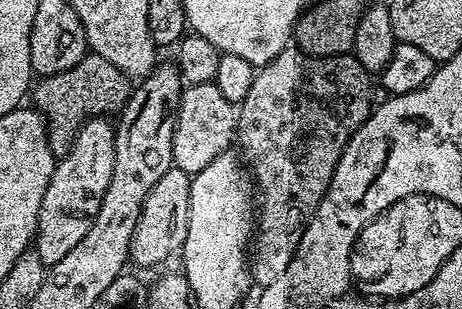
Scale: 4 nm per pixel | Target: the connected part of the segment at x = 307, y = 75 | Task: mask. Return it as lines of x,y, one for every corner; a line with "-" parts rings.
291,44
280,52
280,56
276,56
266,66
261,67
255,73
252,80
252,87
248,91
248,95
244,101
238,106
235,121
235,137
236,144
242,160
251,172
254,179
255,189
258,195
258,205
256,208
256,229
252,235
252,261
250,262
250,276
253,285
258,288
264,288
268,284
274,283
286,269
292,260
292,256
296,252
296,248
300,244
300,240
306,231
306,225
314,217
315,211
318,210
319,204
322,202
323,196
330,186
331,177
334,175
335,166
340,160
340,156
344,152
350,137
361,128
362,123
370,117
372,109
372,76
360,64
360,60
354,58
353,53
349,54
333,54
327,58
318,58
314,54
306,54
303,50
299,50
297,45

